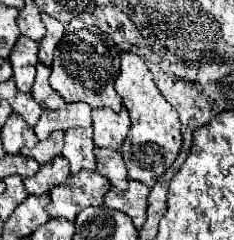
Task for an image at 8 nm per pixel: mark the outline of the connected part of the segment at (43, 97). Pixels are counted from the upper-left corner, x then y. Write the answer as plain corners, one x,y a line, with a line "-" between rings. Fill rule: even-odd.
38,63
38,73
36,73
36,79
34,79
34,85
32,85
32,97
36,99
36,103
44,109
62,109
66,105
64,99
60,99
60,95
56,95
56,91
52,91
50,83
48,83
48,77
50,77
50,67

